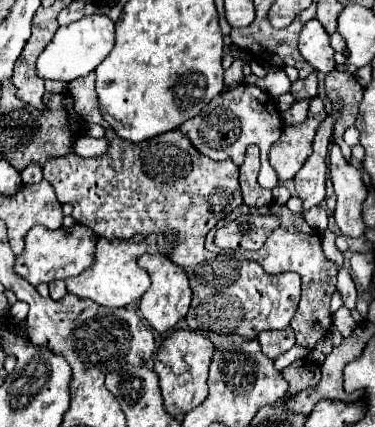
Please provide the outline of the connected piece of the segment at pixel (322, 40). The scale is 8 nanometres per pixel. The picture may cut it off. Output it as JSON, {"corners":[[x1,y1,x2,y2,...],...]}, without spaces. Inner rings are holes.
{"corners":[[316,18,304,24,298,46,300,46,302,56,314,66,316,72,330,74,336,68,334,48,330,46,330,36]]}

